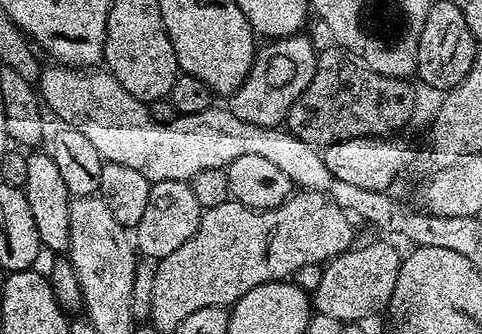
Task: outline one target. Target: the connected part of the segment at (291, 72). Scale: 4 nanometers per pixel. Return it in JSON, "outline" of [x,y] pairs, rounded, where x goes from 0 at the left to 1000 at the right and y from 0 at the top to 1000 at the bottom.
{"outline":[[[633,105],[579,111],[535,144],[521,213],[508,246],[473,293],[471,323],[494,356],[537,380],[581,377],[593,359],[604,320],[637,272],[637,249],[654,237],[654,201],[662,159]]]}

